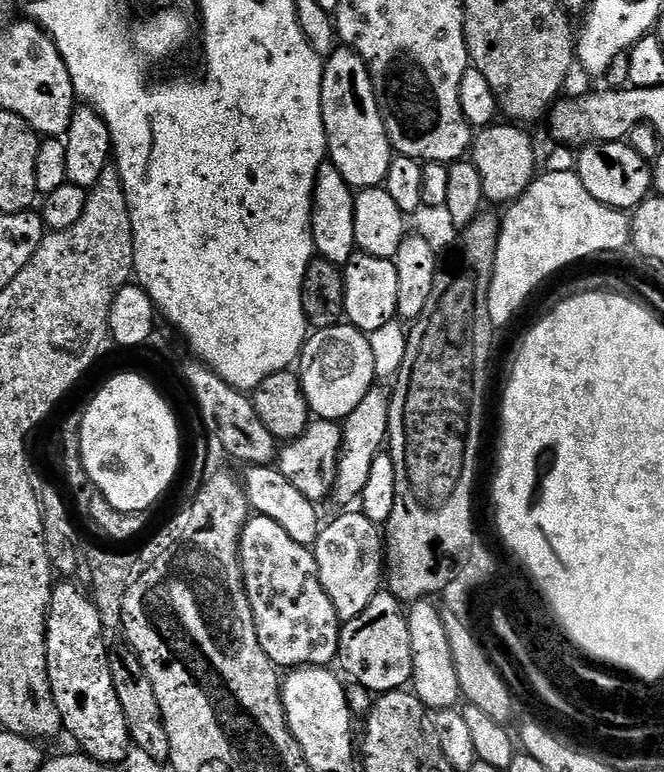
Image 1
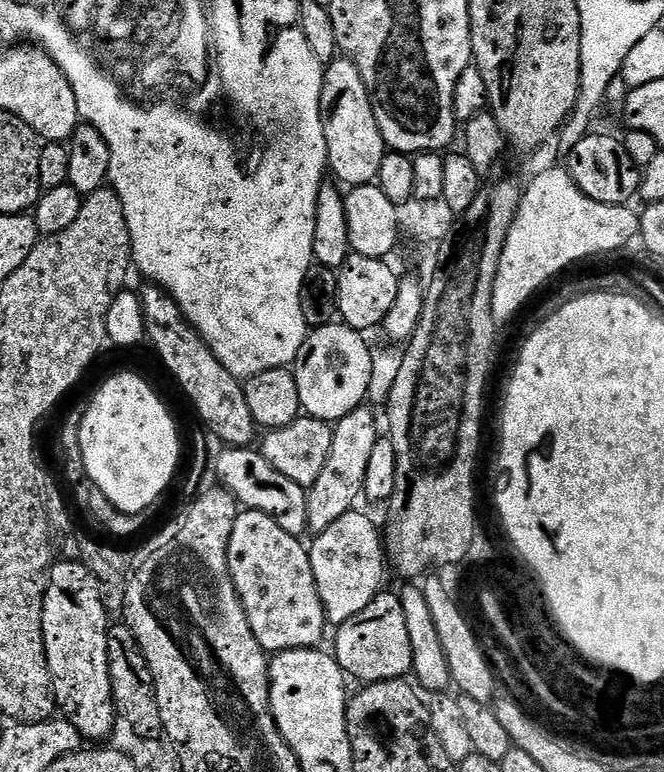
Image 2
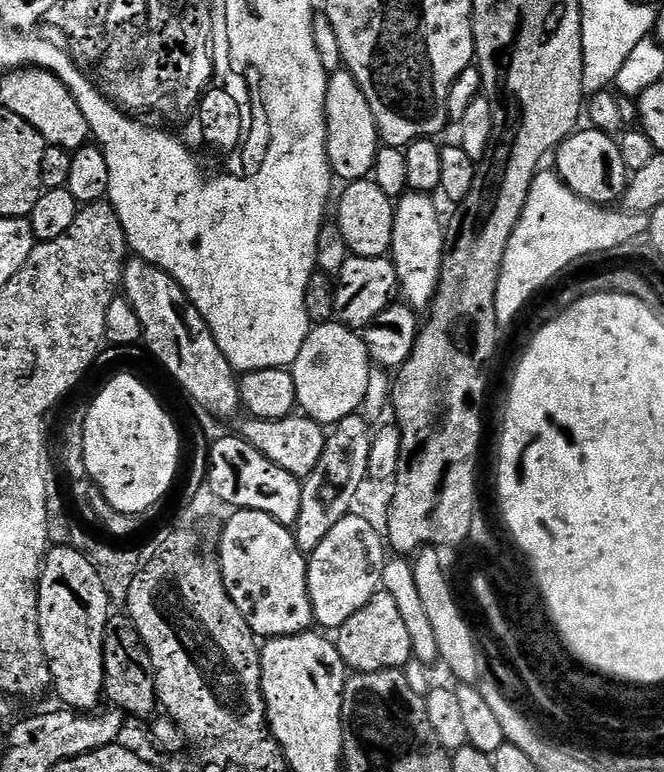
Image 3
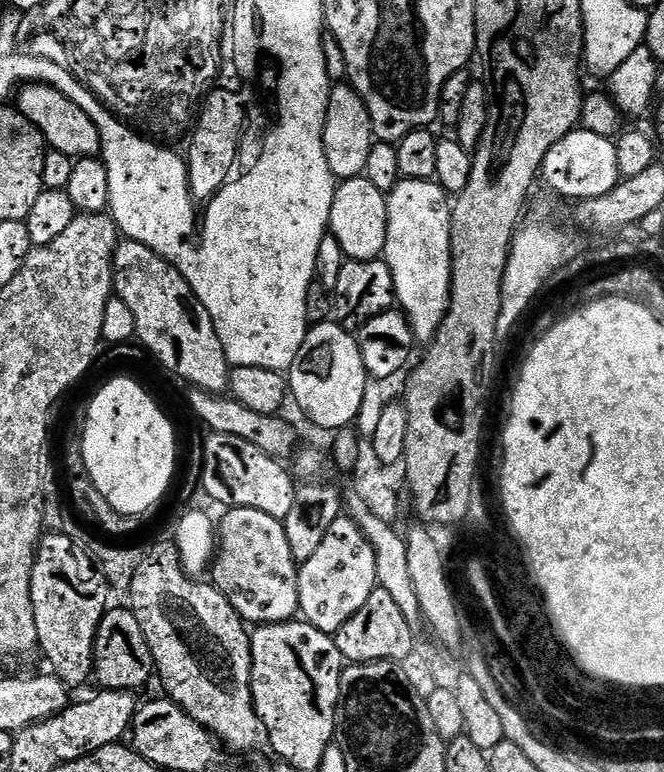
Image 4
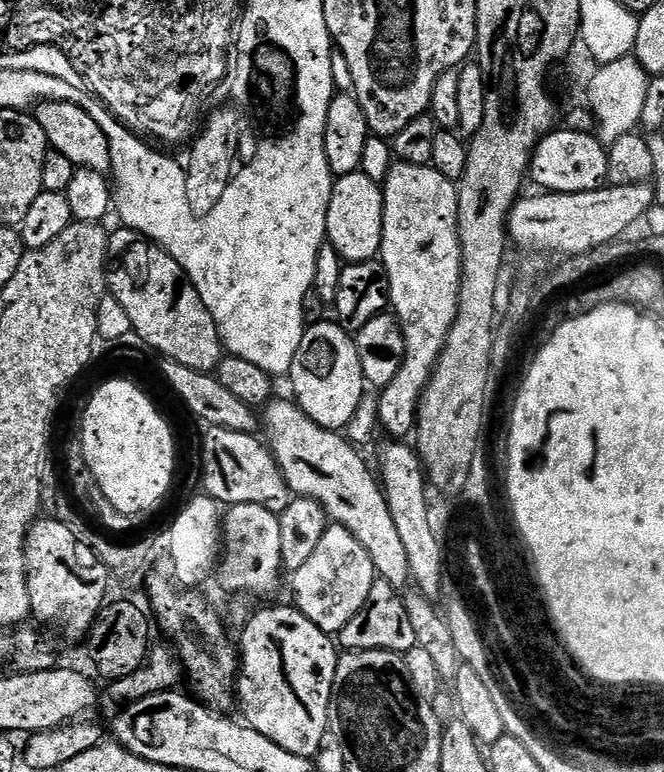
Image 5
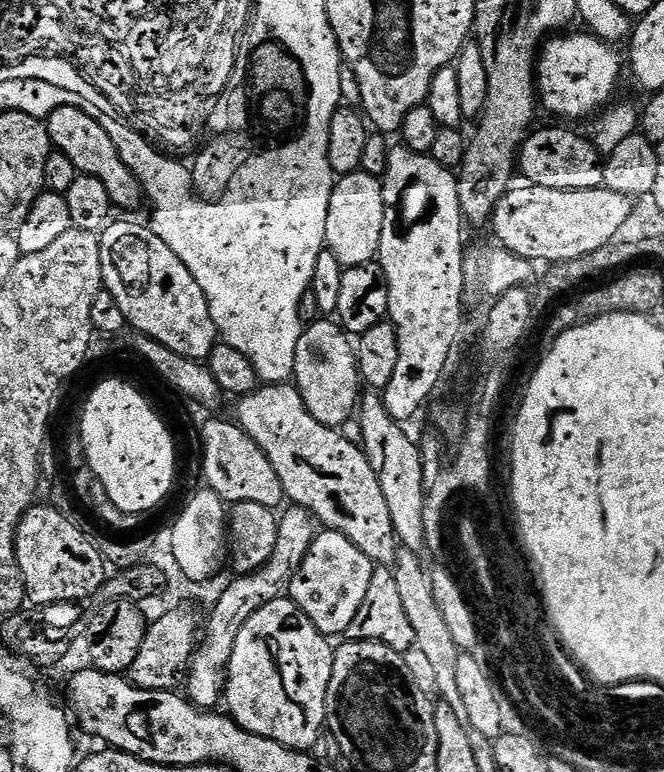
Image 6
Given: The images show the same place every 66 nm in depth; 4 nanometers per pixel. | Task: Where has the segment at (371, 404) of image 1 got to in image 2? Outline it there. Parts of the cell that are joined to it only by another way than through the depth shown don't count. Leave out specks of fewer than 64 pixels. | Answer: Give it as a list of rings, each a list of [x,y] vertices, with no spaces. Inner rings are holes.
[[[368,406],[355,408],[346,418],[335,421],[330,444],[330,458],[326,458],[326,466],[318,476],[318,482],[308,493],[308,532],[318,534],[342,514],[353,511],[357,507],[356,499],[361,499],[366,482],[366,466],[370,466],[370,453],[382,438],[382,428],[376,425],[376,416]]]

